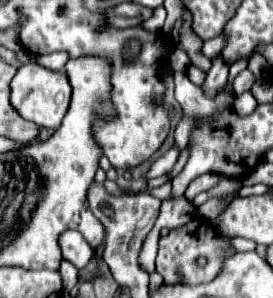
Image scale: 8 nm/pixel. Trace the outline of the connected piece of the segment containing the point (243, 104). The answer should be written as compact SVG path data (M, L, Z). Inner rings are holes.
M245 91L243 95L239 95L239 97L235 99L235 113L237 113L239 117L251 115L251 113L255 111L255 107L257 107L257 103L255 103L255 97L251 95L251 91Z

